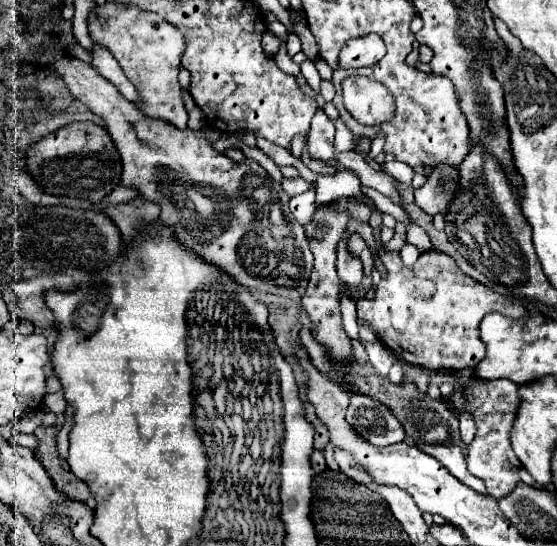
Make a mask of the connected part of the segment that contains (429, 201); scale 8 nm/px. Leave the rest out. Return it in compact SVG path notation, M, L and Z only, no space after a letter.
M436 164L430 176L426 178L426 184L414 190L416 204L430 216L446 214L448 204L452 202L452 196L456 196L458 176L460 176L458 166Z

